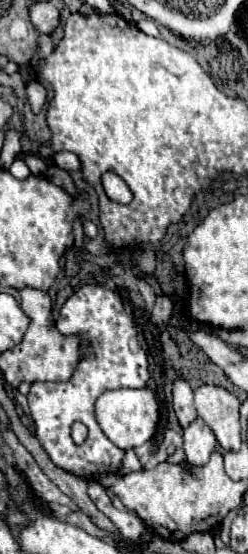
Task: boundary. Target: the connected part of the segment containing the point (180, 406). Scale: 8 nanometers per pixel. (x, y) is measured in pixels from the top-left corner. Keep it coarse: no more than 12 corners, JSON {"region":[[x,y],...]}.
{"region":[[173,381],[173,409],[181,427],[197,417],[193,389]]}

